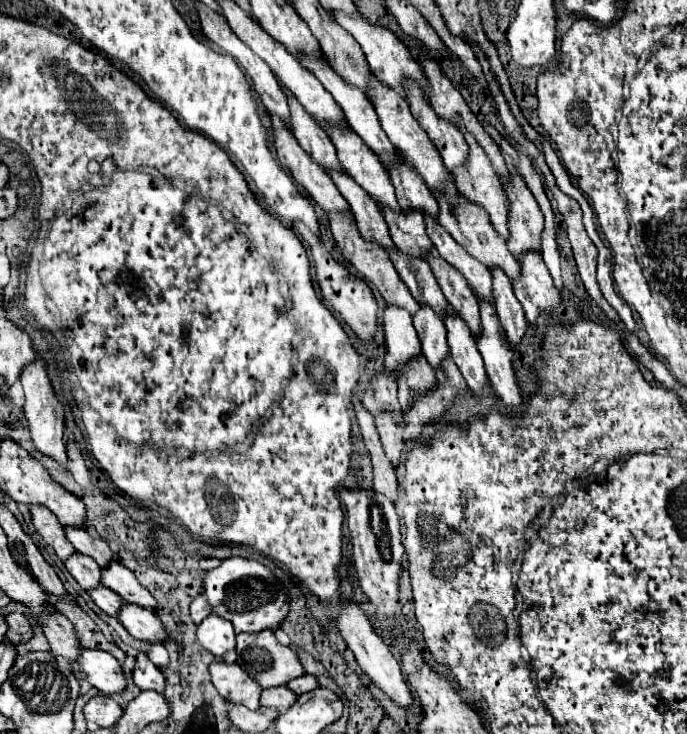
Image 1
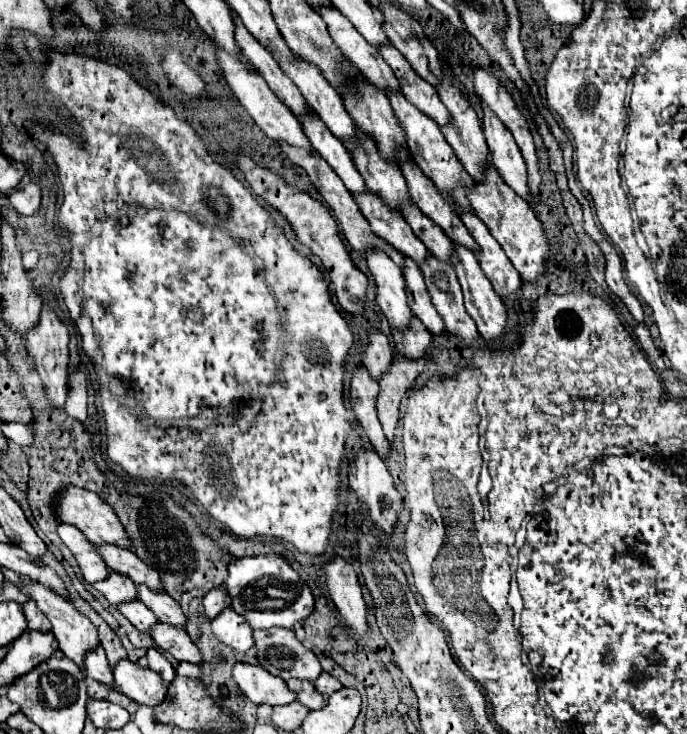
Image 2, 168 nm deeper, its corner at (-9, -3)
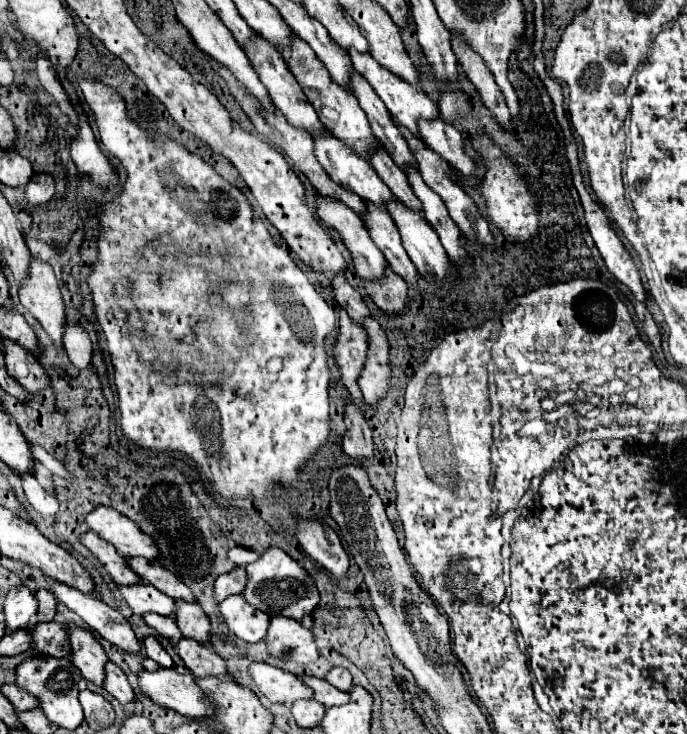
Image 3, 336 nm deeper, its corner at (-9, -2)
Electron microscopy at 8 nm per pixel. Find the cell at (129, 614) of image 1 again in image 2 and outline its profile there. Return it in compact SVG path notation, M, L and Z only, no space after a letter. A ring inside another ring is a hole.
M160 623L160 625L156 625L156 629L152 629L150 635L158 643L158 647L164 651L170 651L170 655L176 661L186 661L192 665L202 663L202 655L198 651L198 647L192 643L192 639L188 637L188 633L182 627Z

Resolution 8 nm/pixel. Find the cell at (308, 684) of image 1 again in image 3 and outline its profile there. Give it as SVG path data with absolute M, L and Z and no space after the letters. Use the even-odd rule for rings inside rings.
M332 668L332 670L326 674L326 680L328 680L332 686L340 688L342 692L348 692L350 686L352 686L352 676L350 676L350 672L348 672L346 668Z

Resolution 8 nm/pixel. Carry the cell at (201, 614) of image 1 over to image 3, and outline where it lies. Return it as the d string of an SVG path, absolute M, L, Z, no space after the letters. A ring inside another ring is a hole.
M234 568L232 572L222 574L214 584L214 600L220 604L228 596L240 594L244 590L244 582L246 582L246 572L242 568Z

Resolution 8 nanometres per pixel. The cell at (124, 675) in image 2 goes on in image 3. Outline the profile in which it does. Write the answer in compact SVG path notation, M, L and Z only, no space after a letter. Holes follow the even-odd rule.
M158 668L158 670L142 670L138 672L138 688L146 698L154 704L174 710L188 718L212 716L212 704L204 696L204 692L196 686L194 676L188 672L184 676L176 674L174 668Z

